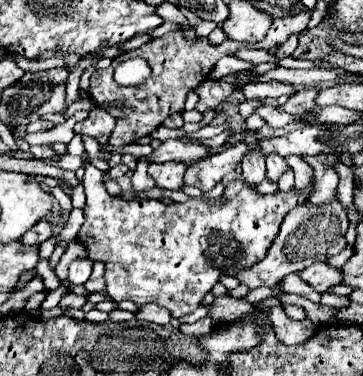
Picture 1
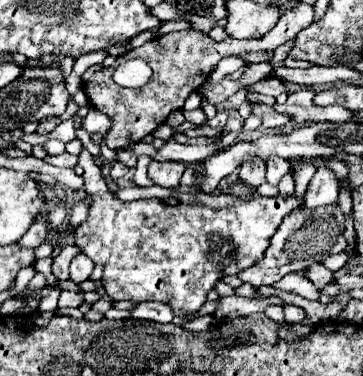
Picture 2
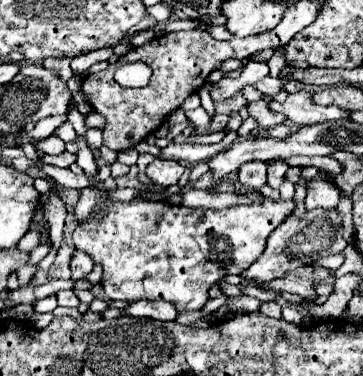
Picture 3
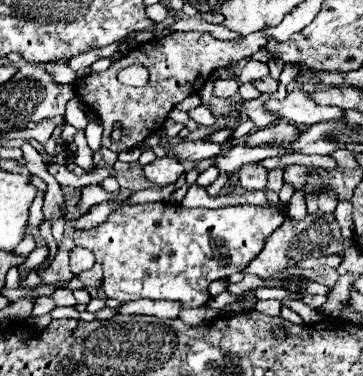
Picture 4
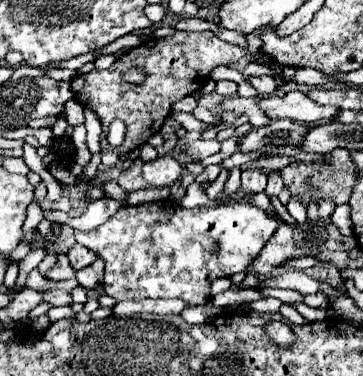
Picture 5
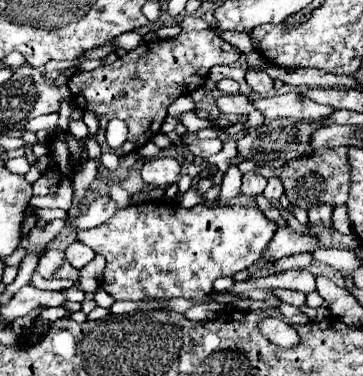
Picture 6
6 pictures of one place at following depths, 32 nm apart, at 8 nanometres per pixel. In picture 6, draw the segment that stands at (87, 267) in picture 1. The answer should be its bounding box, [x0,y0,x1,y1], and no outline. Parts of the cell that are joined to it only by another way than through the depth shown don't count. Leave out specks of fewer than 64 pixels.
[66,242,94,268]

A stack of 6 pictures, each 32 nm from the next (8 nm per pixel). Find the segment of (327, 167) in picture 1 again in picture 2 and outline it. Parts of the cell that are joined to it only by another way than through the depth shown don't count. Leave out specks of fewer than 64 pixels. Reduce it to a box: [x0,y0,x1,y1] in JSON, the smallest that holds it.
[304,166,339,208]

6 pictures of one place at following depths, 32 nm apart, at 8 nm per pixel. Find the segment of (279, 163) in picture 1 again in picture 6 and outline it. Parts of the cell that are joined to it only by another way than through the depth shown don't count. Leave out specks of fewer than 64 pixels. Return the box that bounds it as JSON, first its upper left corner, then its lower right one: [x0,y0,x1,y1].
[264,178,284,204]

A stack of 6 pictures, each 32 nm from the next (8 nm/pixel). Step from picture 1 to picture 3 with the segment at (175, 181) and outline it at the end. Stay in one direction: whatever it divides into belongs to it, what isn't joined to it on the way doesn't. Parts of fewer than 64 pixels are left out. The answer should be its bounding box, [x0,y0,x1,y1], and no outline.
[146,160,184,188]

